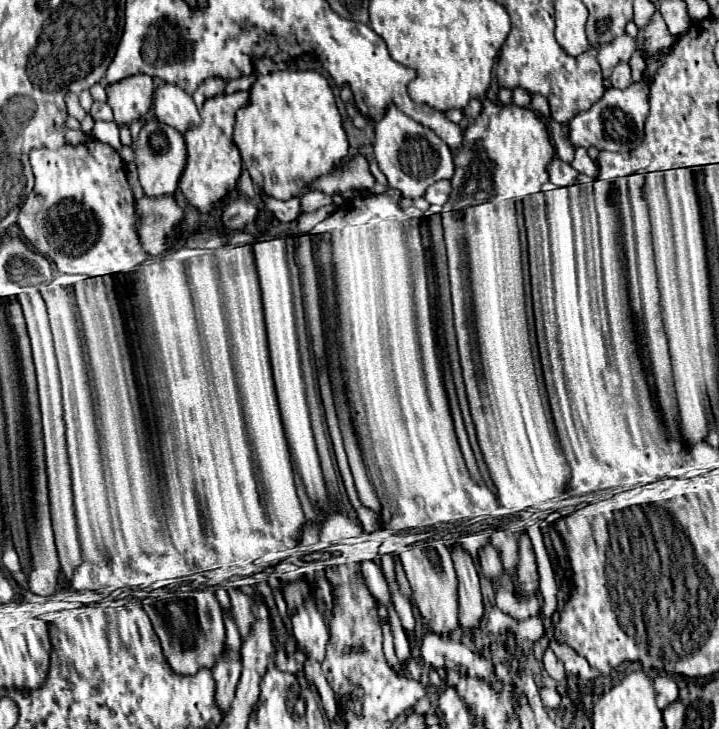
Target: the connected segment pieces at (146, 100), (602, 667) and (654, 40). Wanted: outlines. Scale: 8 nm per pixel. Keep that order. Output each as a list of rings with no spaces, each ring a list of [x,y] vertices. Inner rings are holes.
[[[136,74],[116,84],[110,84],[106,90],[116,124],[130,124],[136,118],[142,118],[152,106],[154,82],[150,76]]]
[[[638,486],[628,492],[605,496],[604,500],[596,503],[577,505],[577,510],[570,516],[562,516],[556,520],[556,528],[564,538],[568,558],[572,564],[572,584],[574,590],[570,592],[570,600],[556,624],[554,638],[578,650],[580,656],[588,660],[588,664],[600,672],[600,676],[610,676],[622,662],[639,662],[645,669],[654,668],[654,658],[646,654],[644,648],[634,640],[634,636],[626,634],[620,626],[616,608],[611,603],[608,592],[608,578],[606,578],[606,550],[610,546],[610,526],[608,520],[614,510],[624,510],[632,505],[642,506],[646,502],[646,486]],[[614,496],[614,498],[612,498]],[[580,509],[580,510],[578,510]]]
[[[658,12],[652,16],[652,20],[646,26],[642,38],[648,38],[648,62],[650,62],[650,58],[652,58],[654,52],[672,46],[672,42],[674,42],[674,38],[670,36],[670,32],[668,32],[668,28],[666,28],[666,24],[660,18]]]

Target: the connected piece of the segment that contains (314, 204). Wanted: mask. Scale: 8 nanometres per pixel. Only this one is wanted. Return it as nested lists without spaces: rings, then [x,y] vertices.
[[[306,192],[302,194],[302,210],[304,212],[312,212],[320,206],[326,206],[326,204],[332,204],[332,198],[324,192]]]

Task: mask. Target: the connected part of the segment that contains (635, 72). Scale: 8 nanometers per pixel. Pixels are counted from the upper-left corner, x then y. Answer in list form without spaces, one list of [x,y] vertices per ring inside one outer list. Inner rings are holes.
[[[636,50],[630,58],[630,68],[632,68],[632,76],[634,82],[640,82],[644,78],[646,72],[646,60],[644,60],[644,50]]]

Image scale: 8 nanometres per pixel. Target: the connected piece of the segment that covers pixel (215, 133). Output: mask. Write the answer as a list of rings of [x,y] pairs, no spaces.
[[[240,90],[234,94],[220,94],[204,102],[202,106],[202,124],[198,128],[190,128],[184,138],[188,146],[188,166],[184,168],[184,174],[180,178],[180,188],[186,194],[188,202],[196,206],[200,212],[208,212],[210,206],[224,198],[230,190],[234,190],[236,180],[240,178],[242,172],[242,160],[240,152],[232,140],[232,130],[234,130],[234,114],[236,110],[248,106],[250,102],[250,92]]]

